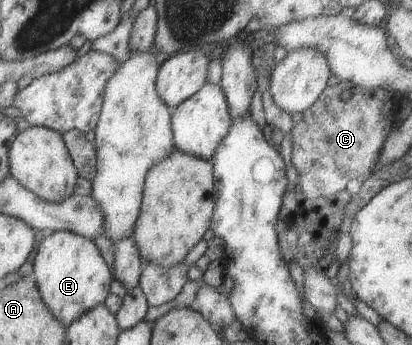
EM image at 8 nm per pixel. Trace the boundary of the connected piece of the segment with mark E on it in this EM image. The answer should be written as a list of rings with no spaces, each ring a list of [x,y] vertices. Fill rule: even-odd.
[[[55,230],[52,235],[39,238],[33,251],[32,274],[35,286],[49,312],[66,329],[86,310],[100,305],[110,293],[111,271],[104,263],[93,240],[75,233]]]

